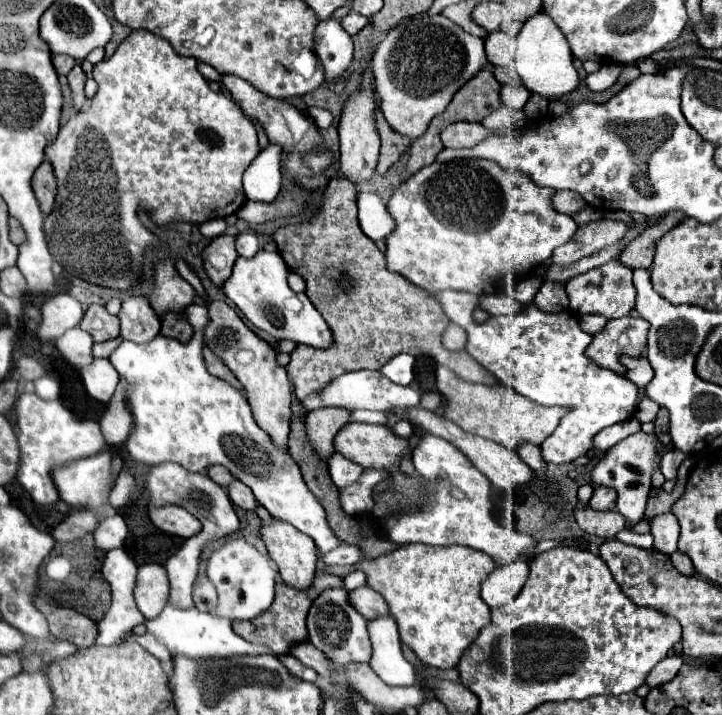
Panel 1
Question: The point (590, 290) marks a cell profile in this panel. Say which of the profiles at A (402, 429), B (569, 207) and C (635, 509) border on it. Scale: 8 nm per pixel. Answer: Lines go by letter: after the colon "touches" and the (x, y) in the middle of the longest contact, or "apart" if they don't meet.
A: apart
B: apart
C: apart

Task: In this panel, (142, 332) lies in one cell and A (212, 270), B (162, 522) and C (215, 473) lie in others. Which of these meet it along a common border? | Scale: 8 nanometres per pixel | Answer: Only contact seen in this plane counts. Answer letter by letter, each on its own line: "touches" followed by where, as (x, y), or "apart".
A: apart
B: apart
C: apart

